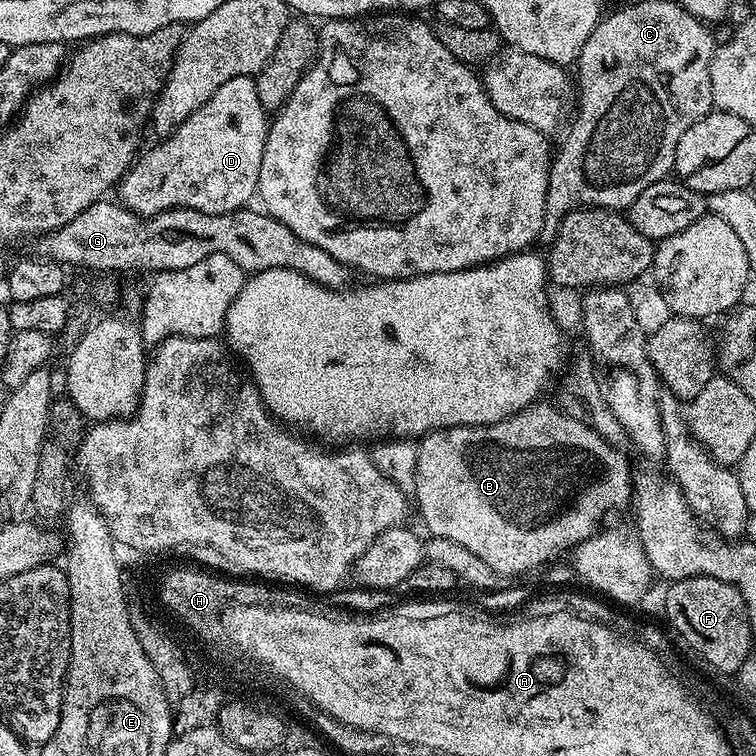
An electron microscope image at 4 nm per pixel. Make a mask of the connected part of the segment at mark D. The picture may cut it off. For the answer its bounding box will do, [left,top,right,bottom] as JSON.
[118,76,269,216]

